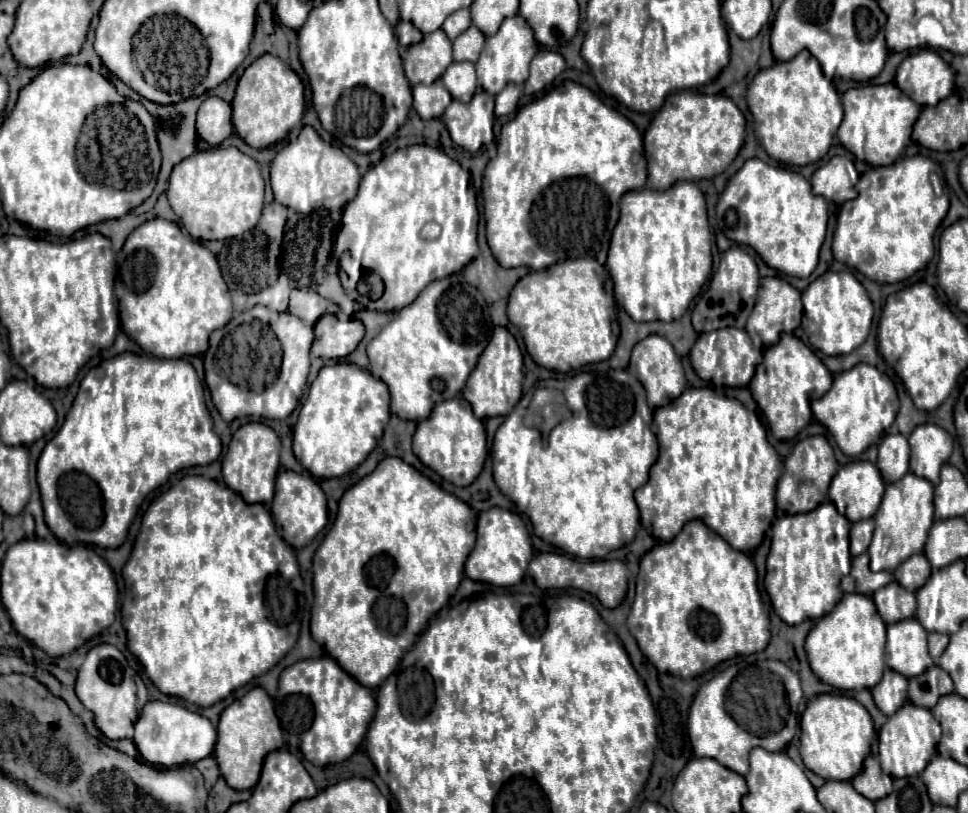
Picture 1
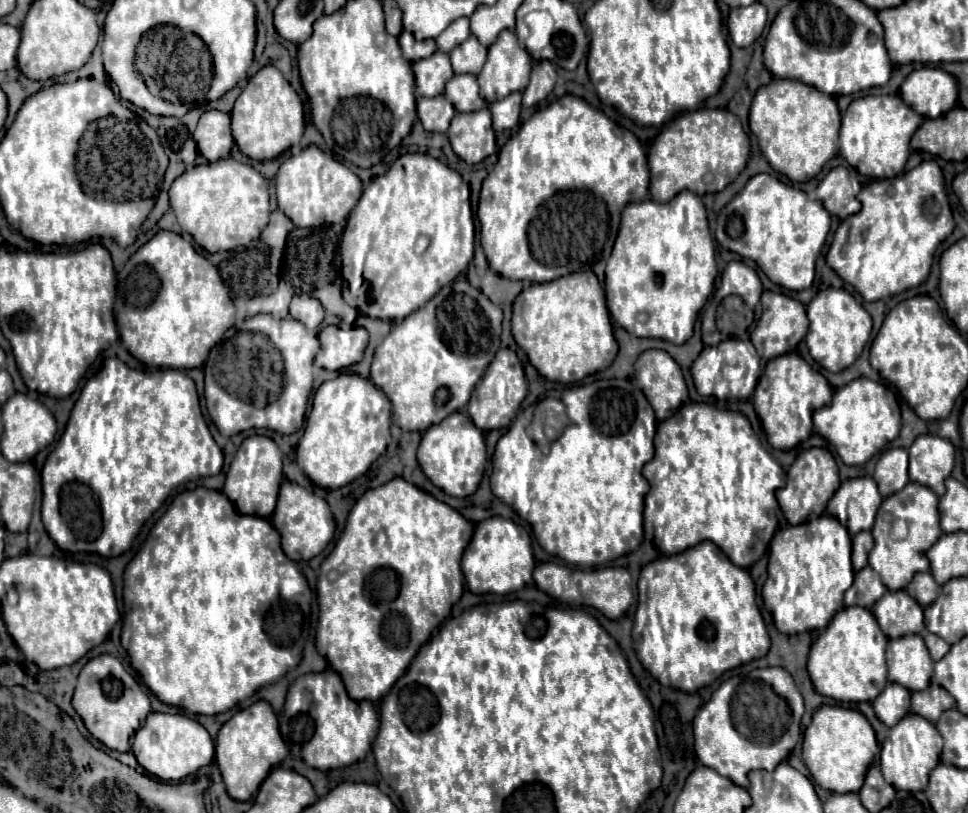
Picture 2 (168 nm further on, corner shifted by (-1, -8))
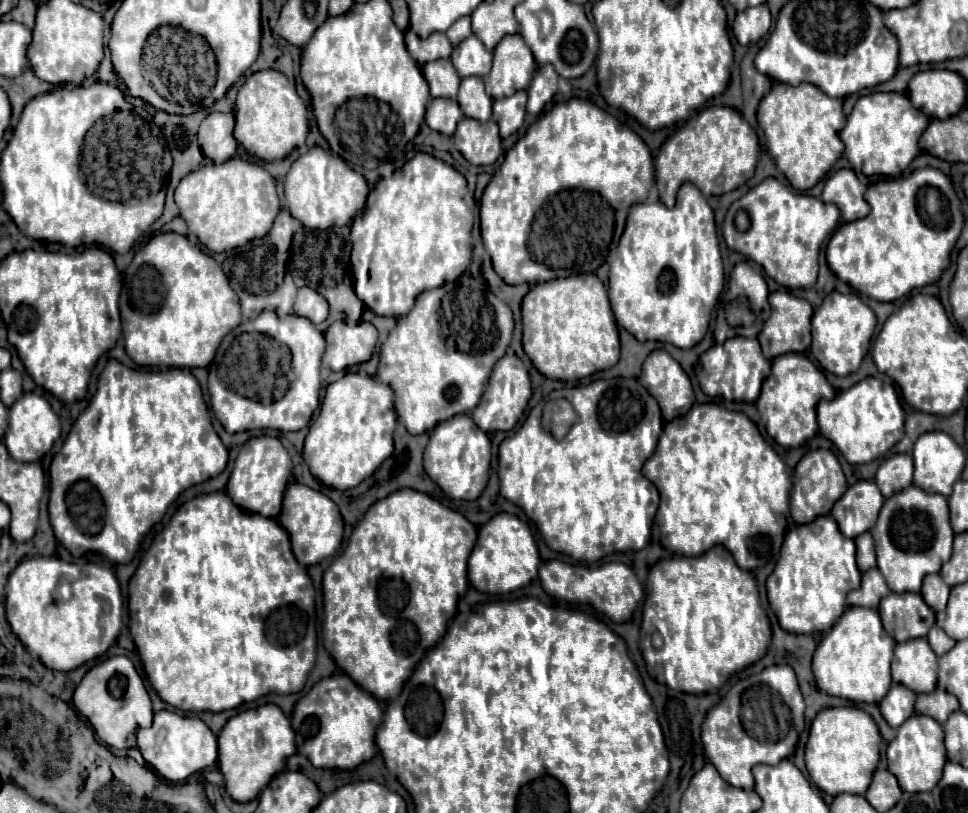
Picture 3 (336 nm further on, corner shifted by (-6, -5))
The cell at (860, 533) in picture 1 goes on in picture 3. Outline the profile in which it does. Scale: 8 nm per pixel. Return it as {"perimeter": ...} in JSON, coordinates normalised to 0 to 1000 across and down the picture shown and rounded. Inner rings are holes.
{"perimeter":[[[898,654],[883,662],[885,669],[885,694],[889,704],[896,704],[898,699],[904,699],[904,664]]]}

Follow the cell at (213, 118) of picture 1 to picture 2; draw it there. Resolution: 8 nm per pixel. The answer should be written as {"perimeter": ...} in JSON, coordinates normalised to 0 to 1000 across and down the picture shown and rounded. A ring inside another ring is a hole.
{"perimeter":[[[213,137],[205,149],[200,173],[205,178],[205,186],[215,198],[238,193],[238,183],[242,178],[238,164],[238,141],[229,137]]]}

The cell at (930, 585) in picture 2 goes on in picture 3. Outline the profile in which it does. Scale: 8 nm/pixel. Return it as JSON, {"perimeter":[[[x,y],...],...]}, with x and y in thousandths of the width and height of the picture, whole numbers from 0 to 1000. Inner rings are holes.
{"perimeter":[[[962,706],[962,708],[956,708],[956,711],[954,711],[951,733],[954,733],[954,738],[958,738],[958,743],[960,743],[966,753],[976,750],[980,726],[982,726],[982,723],[974,716],[974,711],[972,711],[970,706]]]}

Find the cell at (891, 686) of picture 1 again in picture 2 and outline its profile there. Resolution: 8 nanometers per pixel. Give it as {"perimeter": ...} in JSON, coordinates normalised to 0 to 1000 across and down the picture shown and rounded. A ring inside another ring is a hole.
{"perimeter":[[[917,840],[911,855],[903,860],[903,875],[915,894],[924,894],[940,872],[940,850],[928,840]]]}

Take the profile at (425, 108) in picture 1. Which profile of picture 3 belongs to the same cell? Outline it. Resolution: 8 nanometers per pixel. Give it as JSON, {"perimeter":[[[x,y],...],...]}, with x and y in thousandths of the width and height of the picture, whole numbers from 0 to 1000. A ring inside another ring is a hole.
{"perimeter":[[[447,121],[443,125],[441,140],[439,140],[441,155],[456,165],[462,165],[462,167],[466,167],[470,162],[474,145],[478,145],[478,138],[476,138],[474,128],[466,121]]]}

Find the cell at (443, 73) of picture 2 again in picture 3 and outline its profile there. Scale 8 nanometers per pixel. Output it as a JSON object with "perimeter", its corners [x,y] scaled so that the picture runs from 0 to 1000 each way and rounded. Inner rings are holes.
{"perimeter":[[[464,71],[441,76],[437,81],[437,93],[439,93],[439,98],[441,98],[443,108],[445,108],[447,121],[449,118],[466,118],[466,121],[472,118],[476,96],[474,96],[474,91],[468,84]]]}

